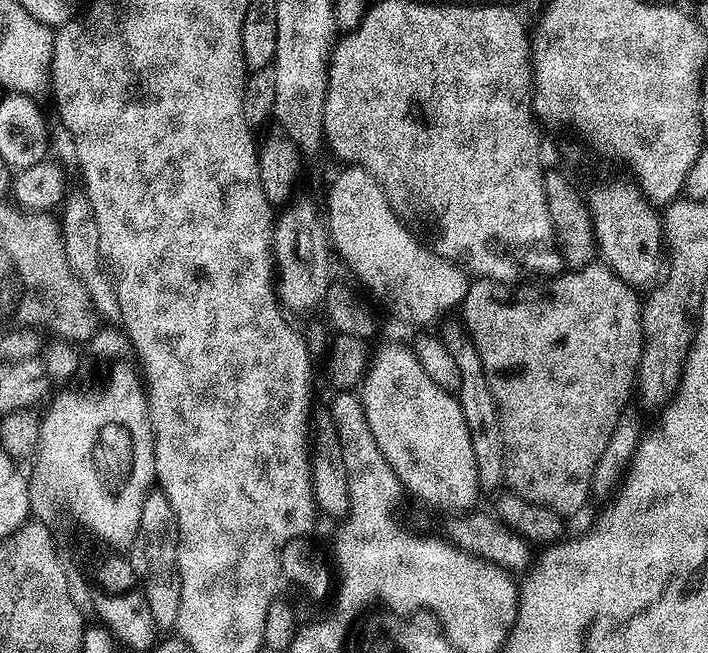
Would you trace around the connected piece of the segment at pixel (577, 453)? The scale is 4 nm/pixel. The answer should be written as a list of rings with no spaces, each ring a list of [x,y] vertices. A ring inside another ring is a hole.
[[[593,262],[585,268],[564,270],[547,278],[532,278],[517,284],[483,278],[473,279],[469,283],[462,305],[465,328],[463,331],[478,350],[478,358],[482,358],[482,370],[486,370],[486,382],[490,382],[490,390],[494,394],[494,402],[500,415],[504,443],[504,478],[507,487],[526,502],[546,506],[546,510],[554,510],[559,516],[571,518],[575,512],[582,511],[584,503],[590,500],[594,466],[598,466],[598,458],[602,458],[606,451],[610,434],[614,434],[614,426],[618,426],[620,416],[631,405],[628,403],[631,400],[633,403],[636,392],[636,377],[644,353],[644,331],[640,321],[644,309],[641,297],[636,297],[636,292],[637,289],[633,285],[622,282],[622,278],[615,276],[603,262]]]

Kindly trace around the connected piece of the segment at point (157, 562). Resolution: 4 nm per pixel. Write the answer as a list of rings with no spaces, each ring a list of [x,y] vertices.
[[[153,490],[146,494],[146,502],[142,502],[142,522],[138,522],[138,534],[134,538],[130,549],[130,559],[134,570],[138,574],[140,579],[140,586],[143,588],[146,594],[146,602],[150,602],[150,614],[154,614],[154,622],[156,623],[157,629],[164,630],[164,628],[170,628],[170,630],[176,628],[176,619],[178,618],[178,612],[180,610],[180,603],[182,602],[182,586],[180,585],[180,567],[178,566],[178,518],[174,518],[174,506],[170,504],[170,498],[167,494],[161,490]]]

